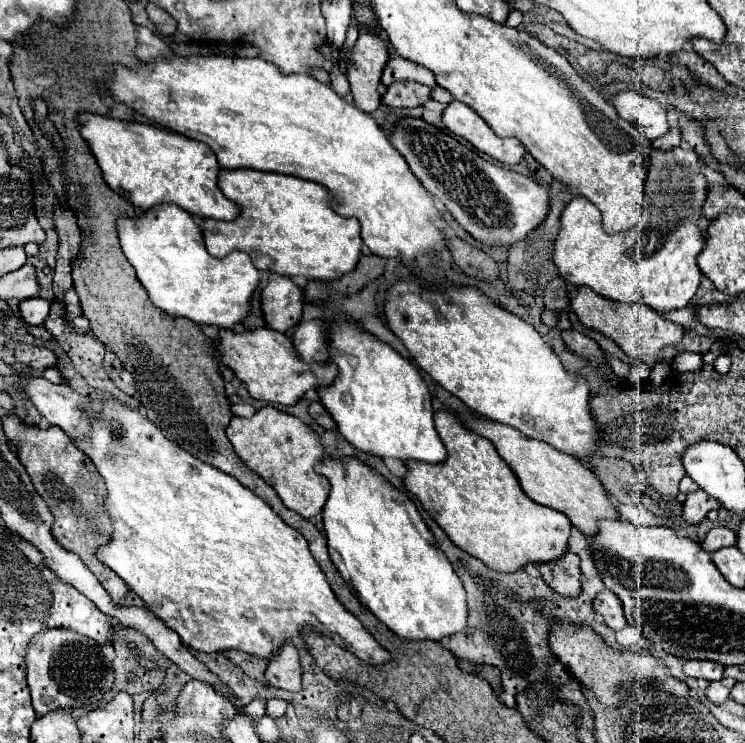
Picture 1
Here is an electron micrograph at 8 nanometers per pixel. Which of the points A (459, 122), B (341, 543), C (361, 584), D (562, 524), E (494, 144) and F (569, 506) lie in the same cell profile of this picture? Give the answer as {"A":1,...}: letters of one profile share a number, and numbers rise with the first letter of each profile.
{"A":1,"B":2,"C":2,"D":3,"E":1,"F":4}

